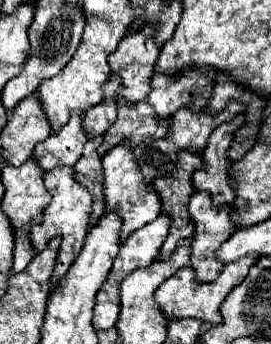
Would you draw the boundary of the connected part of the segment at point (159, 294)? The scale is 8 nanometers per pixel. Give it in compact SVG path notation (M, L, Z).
M237 260L237 264L227 264L223 268L223 272L219 274L217 280L209 282L209 284L193 284L193 270L189 266L185 266L183 270L179 270L177 274L173 274L171 278L167 278L155 292L155 302L161 308L163 316L167 318L167 322L171 320L183 320L183 318L199 318L211 326L221 324L221 314L219 308L223 304L223 300L227 298L227 294L245 280L251 264L255 260Z

